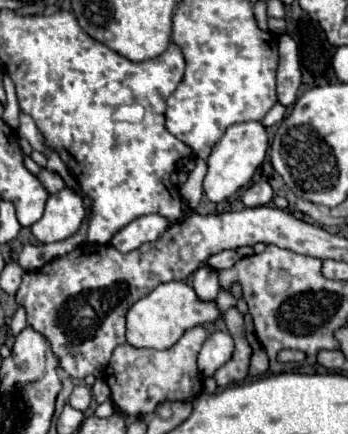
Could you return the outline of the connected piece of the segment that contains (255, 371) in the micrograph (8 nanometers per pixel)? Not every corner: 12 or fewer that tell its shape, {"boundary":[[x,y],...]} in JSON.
{"boundary":[[263,350],[251,356],[251,376],[261,376],[269,368],[269,358]]}

